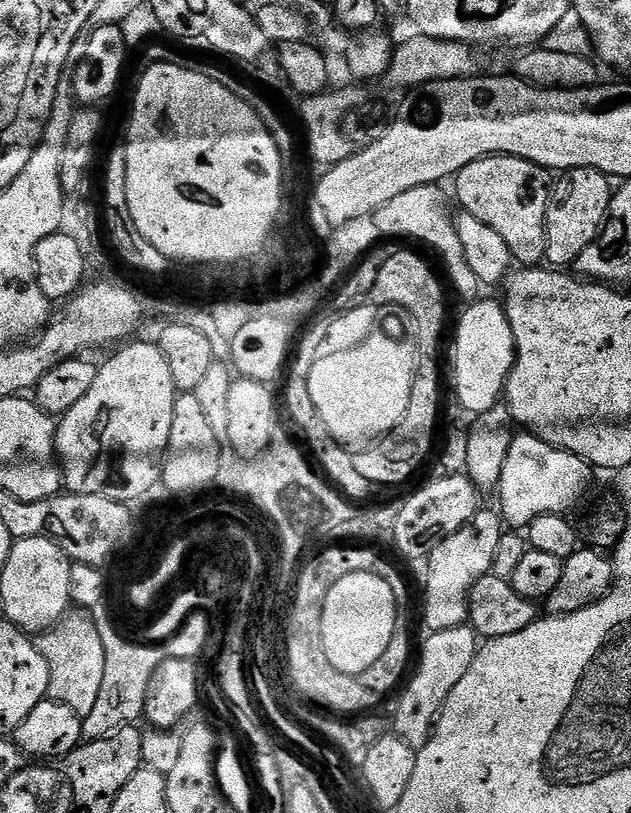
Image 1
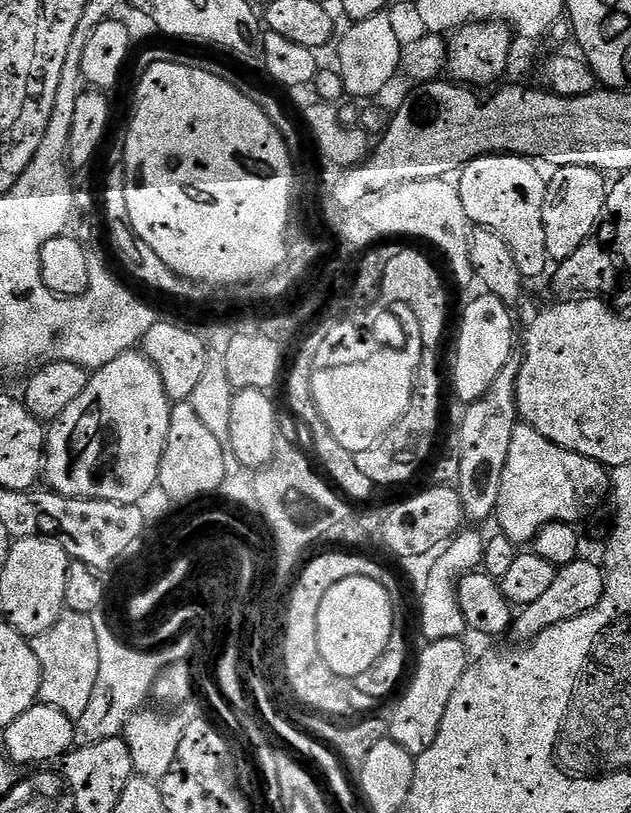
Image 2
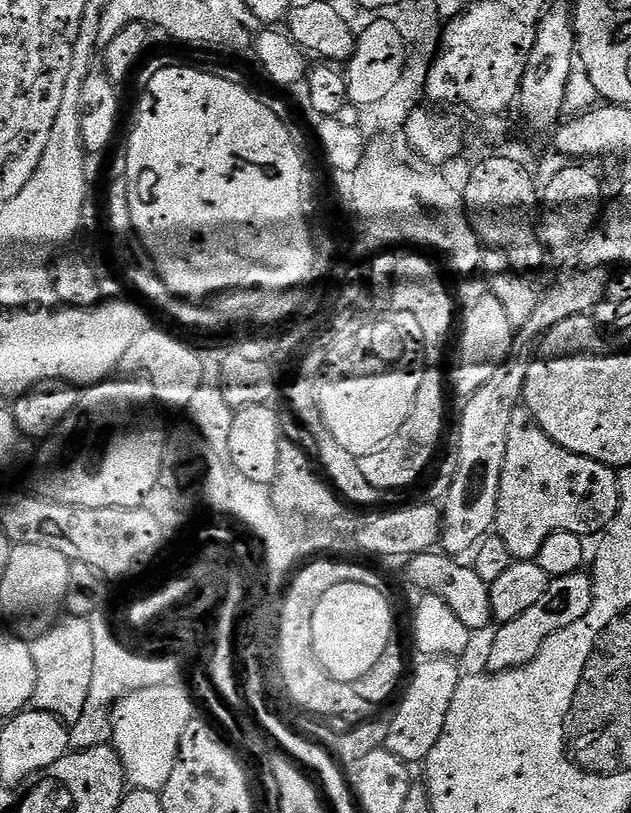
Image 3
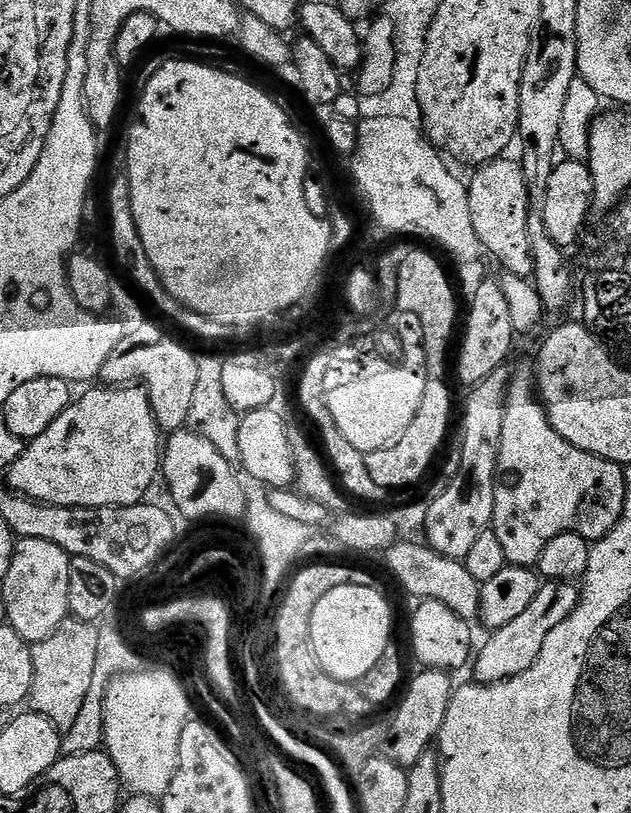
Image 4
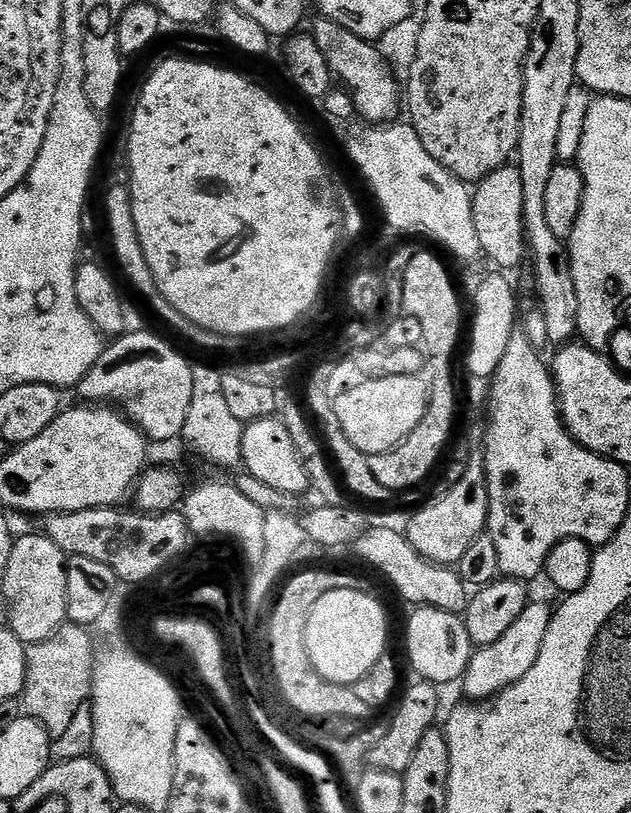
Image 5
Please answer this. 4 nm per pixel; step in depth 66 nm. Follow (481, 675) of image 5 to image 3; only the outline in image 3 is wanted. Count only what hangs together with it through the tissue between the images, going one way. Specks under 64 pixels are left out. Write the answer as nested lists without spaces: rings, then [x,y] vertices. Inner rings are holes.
[[[587,571],[549,579],[546,594],[542,594],[542,598],[538,598],[538,602],[534,602],[526,614],[518,614],[518,618],[497,627],[496,637],[488,648],[487,671],[495,674],[528,664],[555,632],[578,622],[578,618],[586,618],[586,610],[590,610],[591,605],[592,577]]]

